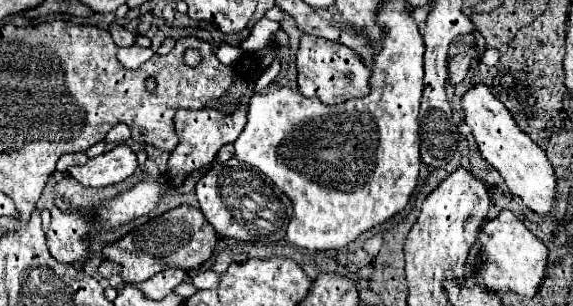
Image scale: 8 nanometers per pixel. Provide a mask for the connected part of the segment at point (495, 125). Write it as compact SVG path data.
M483 84L473 86L463 96L463 110L465 110L465 124L471 126L471 132L479 144L481 156L501 174L509 192L513 196L519 196L523 204L535 214L547 216L553 210L553 202L557 198L557 192L555 192L557 176L545 152L527 134L519 130L509 110L503 106L501 100L497 100L489 92L487 86Z

